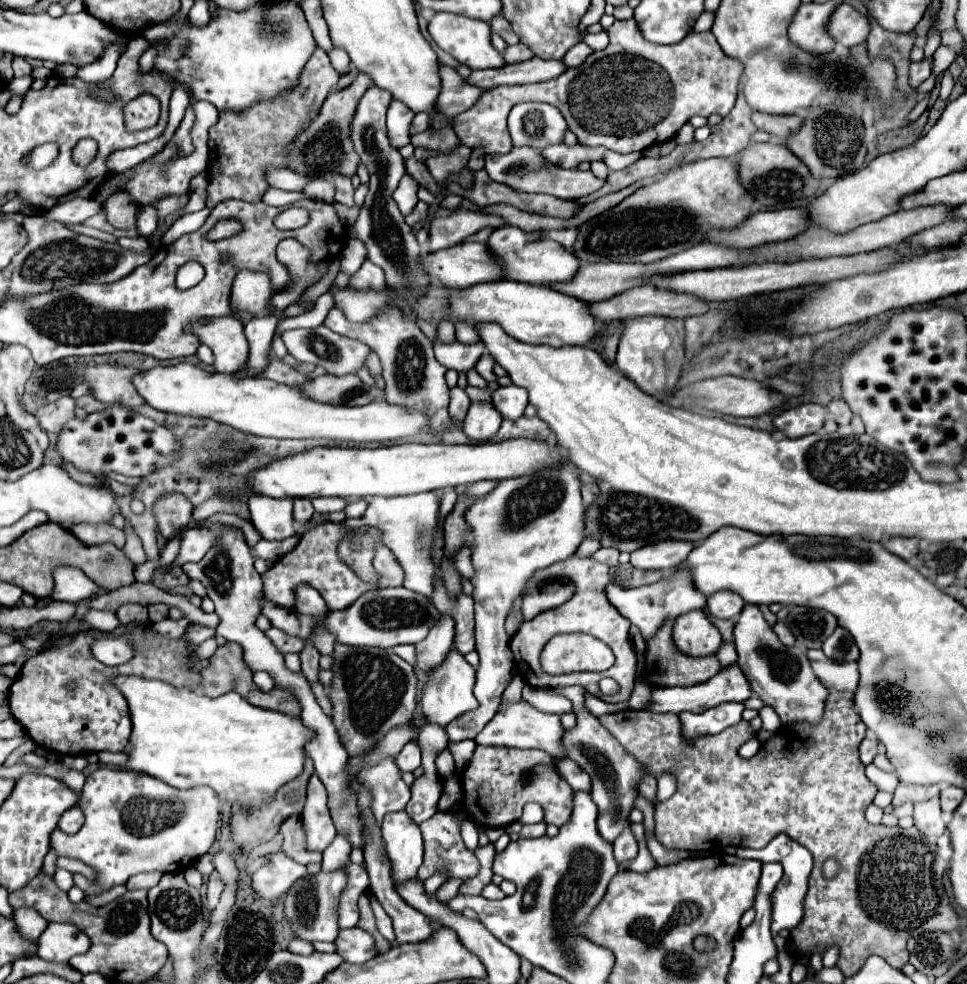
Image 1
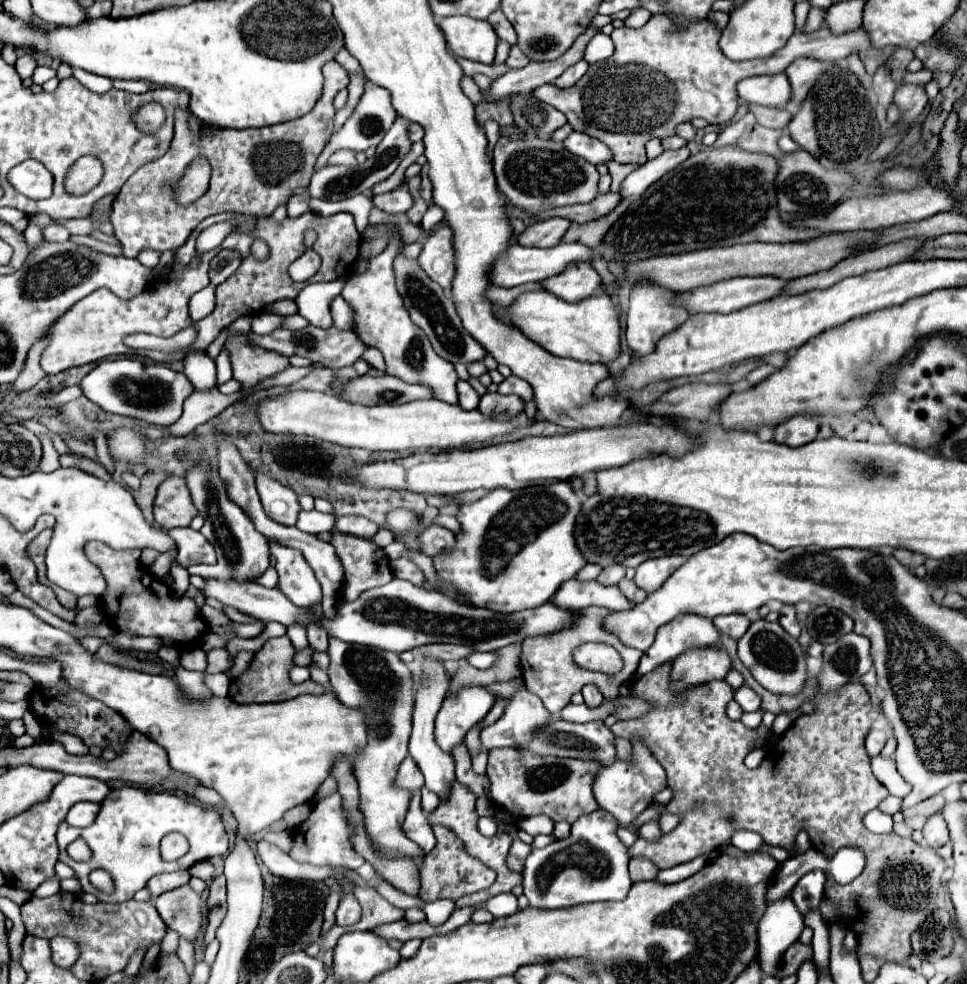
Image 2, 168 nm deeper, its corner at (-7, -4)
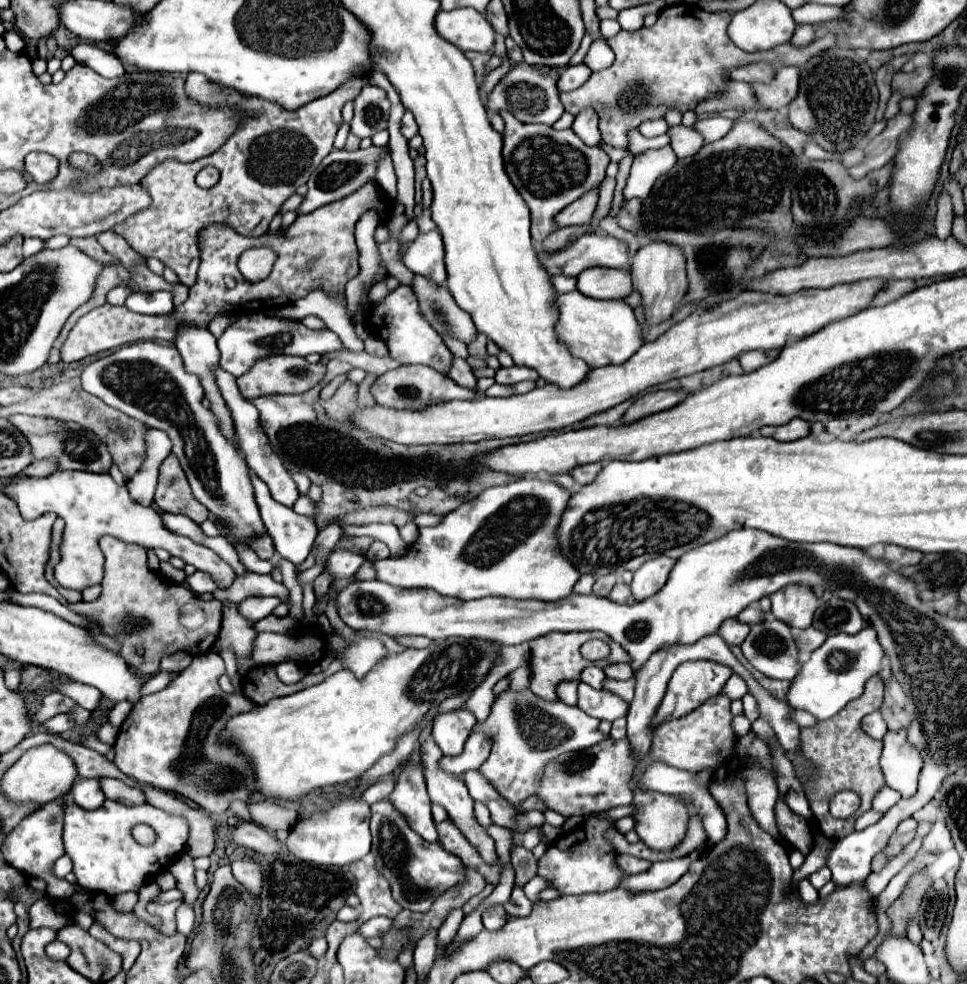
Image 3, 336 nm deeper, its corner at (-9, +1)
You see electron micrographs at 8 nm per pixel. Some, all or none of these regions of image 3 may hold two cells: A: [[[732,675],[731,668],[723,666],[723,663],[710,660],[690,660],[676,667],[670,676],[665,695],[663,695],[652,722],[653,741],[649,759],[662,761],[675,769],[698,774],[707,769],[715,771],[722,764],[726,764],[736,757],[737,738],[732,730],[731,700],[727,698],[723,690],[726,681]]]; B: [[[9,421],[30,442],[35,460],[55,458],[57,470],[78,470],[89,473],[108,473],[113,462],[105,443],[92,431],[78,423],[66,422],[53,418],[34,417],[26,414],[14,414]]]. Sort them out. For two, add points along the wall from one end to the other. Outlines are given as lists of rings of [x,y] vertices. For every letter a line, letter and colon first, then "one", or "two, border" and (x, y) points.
A: two, border (722, 691), (706, 699), (693, 710), (676, 718), (663, 720), (653, 728)
B: one

